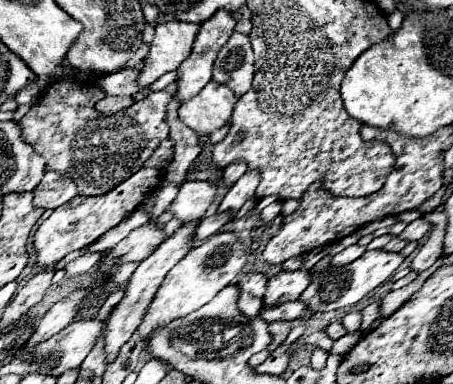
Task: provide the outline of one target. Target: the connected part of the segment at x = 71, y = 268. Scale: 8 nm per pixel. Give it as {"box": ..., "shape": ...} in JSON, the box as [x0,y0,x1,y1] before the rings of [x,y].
{"box":[64,253,102,277],"shape":[[[84,253],[84,255],[76,257],[74,261],[66,263],[64,271],[66,271],[68,277],[72,277],[72,275],[84,275],[84,273],[90,273],[100,259],[102,259],[102,253]]]}

